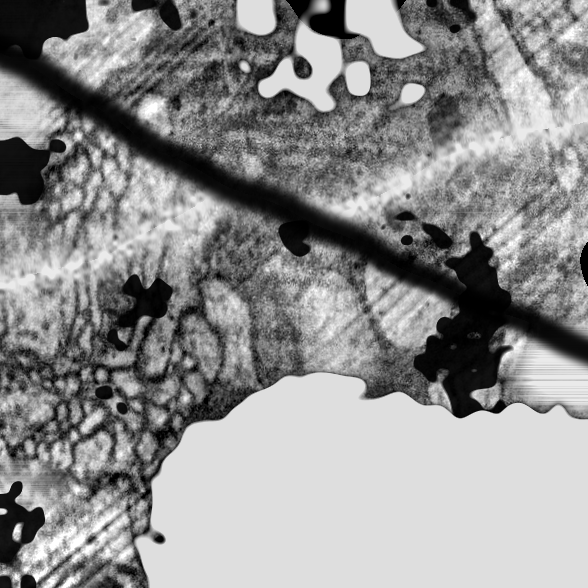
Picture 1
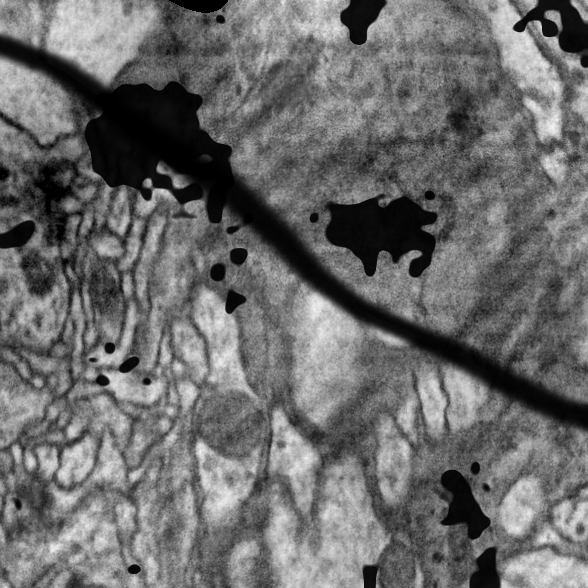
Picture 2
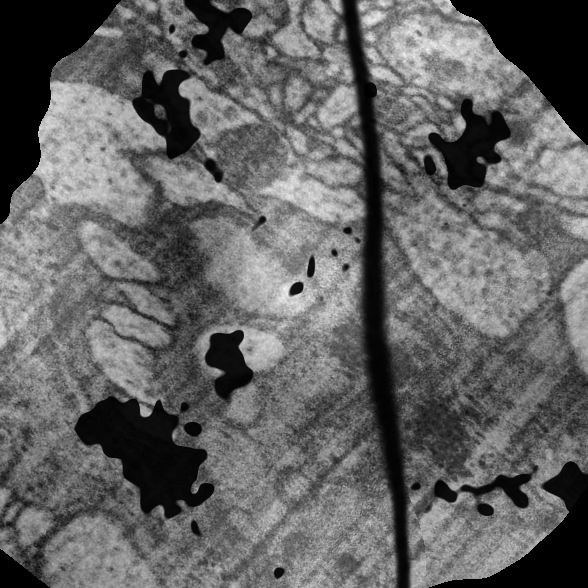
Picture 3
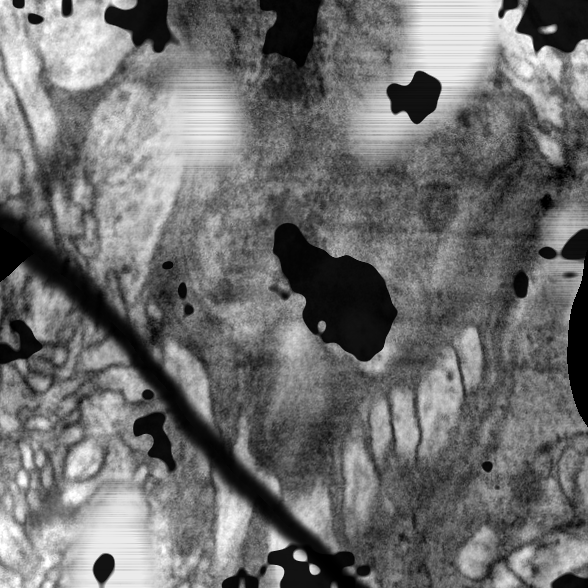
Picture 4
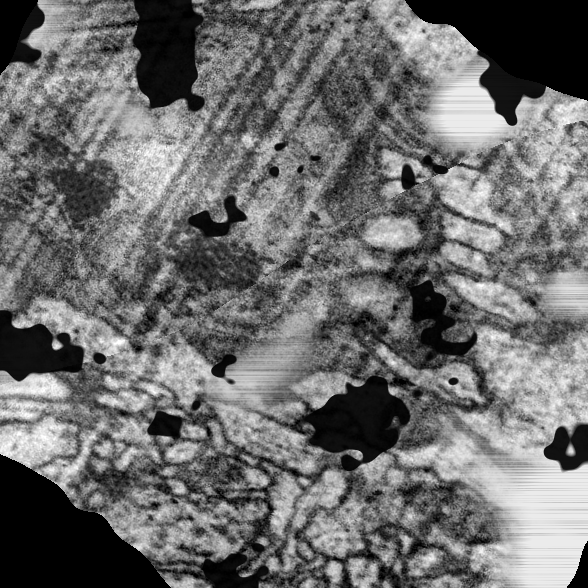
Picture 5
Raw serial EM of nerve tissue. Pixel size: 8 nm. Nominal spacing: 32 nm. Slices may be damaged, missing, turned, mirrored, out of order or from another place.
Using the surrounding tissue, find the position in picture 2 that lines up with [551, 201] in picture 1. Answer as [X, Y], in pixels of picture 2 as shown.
[542, 196]

